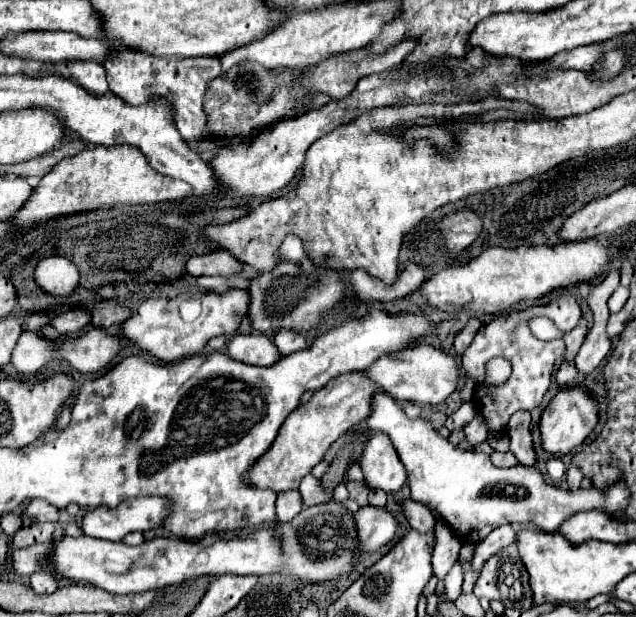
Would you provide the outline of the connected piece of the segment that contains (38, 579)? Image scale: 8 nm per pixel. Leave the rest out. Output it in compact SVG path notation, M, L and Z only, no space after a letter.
M34 573L30 575L30 587L36 591L36 593L52 593L58 589L58 583L56 579L50 575L50 573Z

